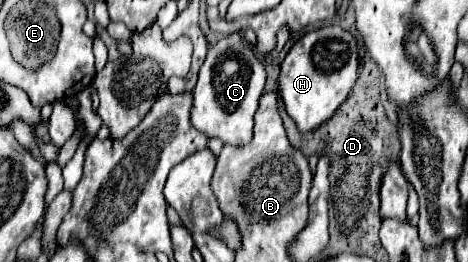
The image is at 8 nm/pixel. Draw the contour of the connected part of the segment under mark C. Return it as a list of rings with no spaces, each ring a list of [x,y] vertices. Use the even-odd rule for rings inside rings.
[[[233,33],[209,45],[207,59],[201,65],[199,81],[195,85],[193,125],[207,137],[217,137],[229,145],[247,145],[253,137],[253,115],[259,97],[263,95],[265,67],[255,57],[253,47],[243,33]]]

